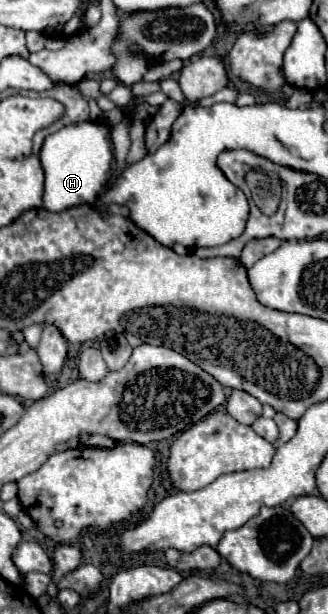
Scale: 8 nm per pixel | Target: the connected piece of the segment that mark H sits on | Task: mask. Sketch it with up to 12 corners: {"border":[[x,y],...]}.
{"border":[[104,121],[64,125],[38,153],[44,209],[94,203],[112,177]]}

